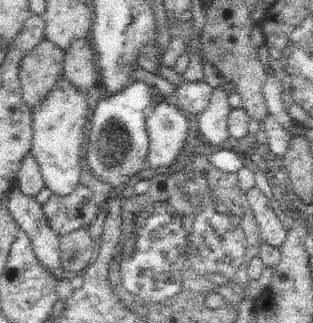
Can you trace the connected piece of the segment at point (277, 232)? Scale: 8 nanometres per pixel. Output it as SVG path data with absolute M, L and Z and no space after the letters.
M250 188L246 192L246 196L248 196L248 204L252 208L252 214L258 222L258 228L262 232L262 240L270 246L280 248L286 240L286 230L280 228L278 218L270 208L270 200L266 200L266 196L262 192L258 192L256 188Z

